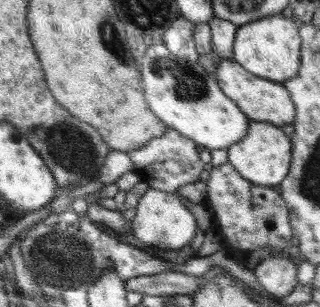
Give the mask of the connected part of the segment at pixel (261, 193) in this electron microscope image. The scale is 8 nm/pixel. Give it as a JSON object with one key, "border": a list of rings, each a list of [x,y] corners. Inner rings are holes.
{"border":[[[229,163],[221,164],[210,170],[210,177],[206,181],[208,198],[211,198],[211,210],[216,223],[219,223],[219,232],[223,239],[224,246],[228,245],[231,250],[241,250],[241,252],[253,252],[259,248],[268,248],[270,254],[278,254],[287,246],[291,240],[293,229],[289,220],[289,209],[283,197],[276,187],[261,186],[253,184],[250,180],[243,178]]]}

